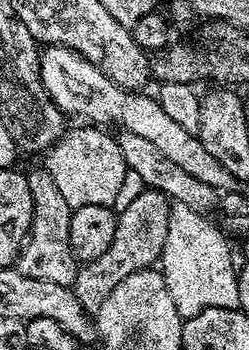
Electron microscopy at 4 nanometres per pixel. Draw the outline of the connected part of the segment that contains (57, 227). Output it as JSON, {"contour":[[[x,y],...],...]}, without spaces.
{"contour":[[[45,167],[29,169],[26,172],[26,181],[28,190],[32,190],[34,213],[30,234],[26,237],[26,243],[23,244],[16,261],[18,272],[28,278],[40,278],[44,282],[73,285],[80,264],[74,259],[68,238],[72,209],[68,202],[64,202],[60,190],[56,190],[56,182],[52,182],[52,174],[48,174]]]}

